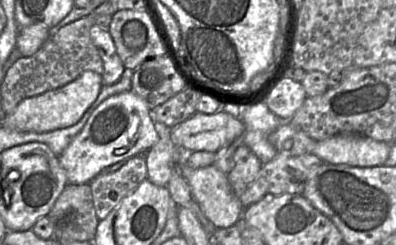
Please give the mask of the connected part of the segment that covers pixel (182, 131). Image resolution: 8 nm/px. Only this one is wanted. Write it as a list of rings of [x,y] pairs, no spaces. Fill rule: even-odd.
[[[219,110],[214,114],[196,112],[171,128],[171,138],[184,152],[215,153],[227,143],[240,138],[244,132],[245,125],[241,120]]]

